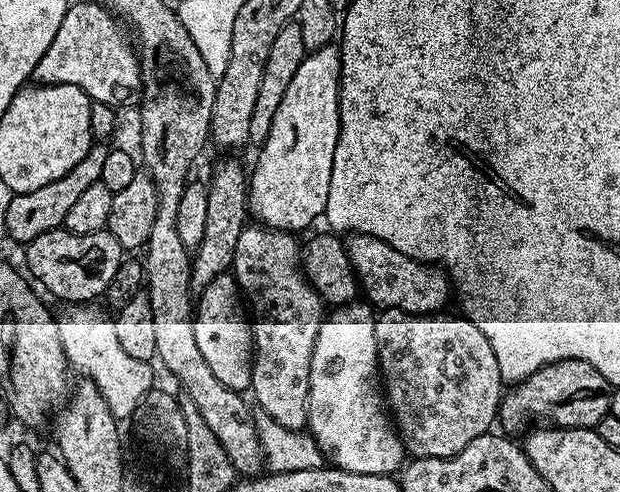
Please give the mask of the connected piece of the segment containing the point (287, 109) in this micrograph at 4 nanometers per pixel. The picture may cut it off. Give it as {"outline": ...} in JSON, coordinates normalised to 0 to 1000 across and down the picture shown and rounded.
{"outline":[[[532,89],[505,108],[494,108],[489,130],[482,130],[476,157],[469,161],[469,173],[463,177],[463,195],[456,195],[456,211],[450,211],[450,220],[444,226],[444,244],[437,244],[437,268],[431,268],[431,285],[413,307],[415,331],[410,333],[408,346],[400,356],[402,374],[402,407],[400,425],[405,429],[419,457],[435,467],[463,467],[468,472],[481,472],[479,467],[492,467],[503,455],[510,443],[516,445],[527,423],[527,390],[534,390],[534,333],[540,325],[540,293],[547,285],[547,268],[550,266],[550,246],[547,244],[547,177],[550,177],[550,106],[542,91]]]}

